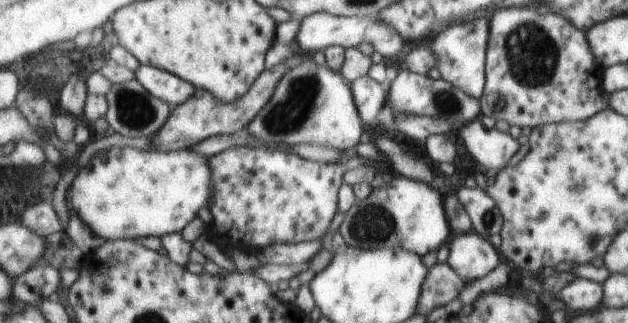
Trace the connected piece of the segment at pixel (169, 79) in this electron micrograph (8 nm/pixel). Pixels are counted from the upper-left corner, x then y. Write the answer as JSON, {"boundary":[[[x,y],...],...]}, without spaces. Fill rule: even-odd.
{"boundary":[[[139,64],[133,73],[135,80],[150,95],[164,101],[170,108],[186,102],[195,91],[193,85],[187,80],[180,79],[179,76],[172,75],[171,72],[160,68]]]}

